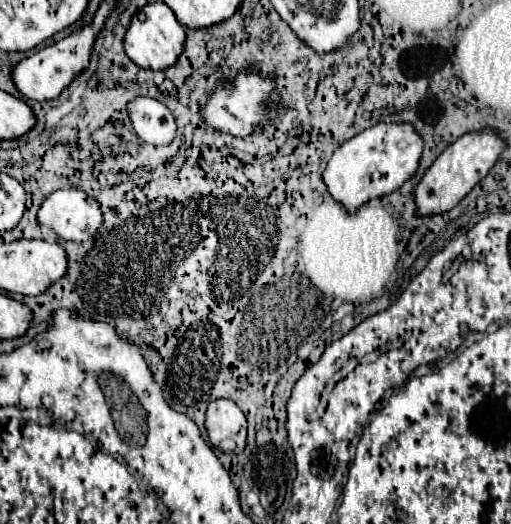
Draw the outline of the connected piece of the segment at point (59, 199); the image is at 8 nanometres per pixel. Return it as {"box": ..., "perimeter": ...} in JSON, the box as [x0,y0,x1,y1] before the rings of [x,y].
{"box":[38,189,102,241],"perimeter":[[[62,189],[44,199],[38,219],[66,241],[88,241],[102,225],[102,209],[86,191]]]}

